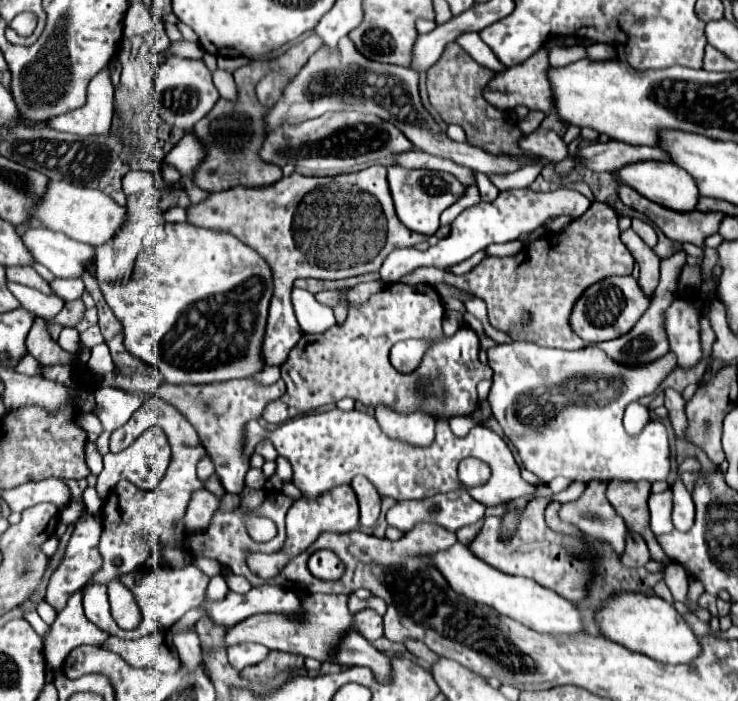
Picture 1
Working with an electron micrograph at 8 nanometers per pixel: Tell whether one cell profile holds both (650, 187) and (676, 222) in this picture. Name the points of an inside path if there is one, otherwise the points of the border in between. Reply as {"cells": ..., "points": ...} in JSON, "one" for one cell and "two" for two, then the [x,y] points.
{"cells":"two","points":[[616,178],[642,193],[643,197],[663,205],[667,209],[673,209],[674,212],[690,213],[697,210]]}

